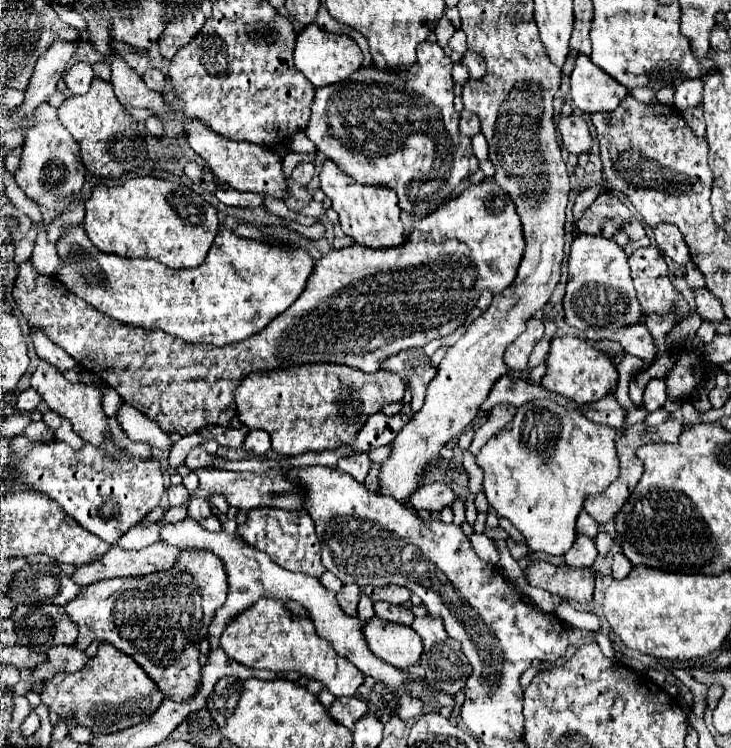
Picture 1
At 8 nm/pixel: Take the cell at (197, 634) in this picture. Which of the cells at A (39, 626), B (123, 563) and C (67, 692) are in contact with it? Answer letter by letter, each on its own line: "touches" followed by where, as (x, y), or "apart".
A: touches (71, 623)
B: touches (134, 576)
C: touches (138, 665)

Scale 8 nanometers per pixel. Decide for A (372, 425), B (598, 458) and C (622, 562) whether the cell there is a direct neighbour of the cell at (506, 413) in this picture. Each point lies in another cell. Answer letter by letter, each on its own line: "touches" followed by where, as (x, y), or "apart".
A: apart
B: touches (498, 431)
C: apart

